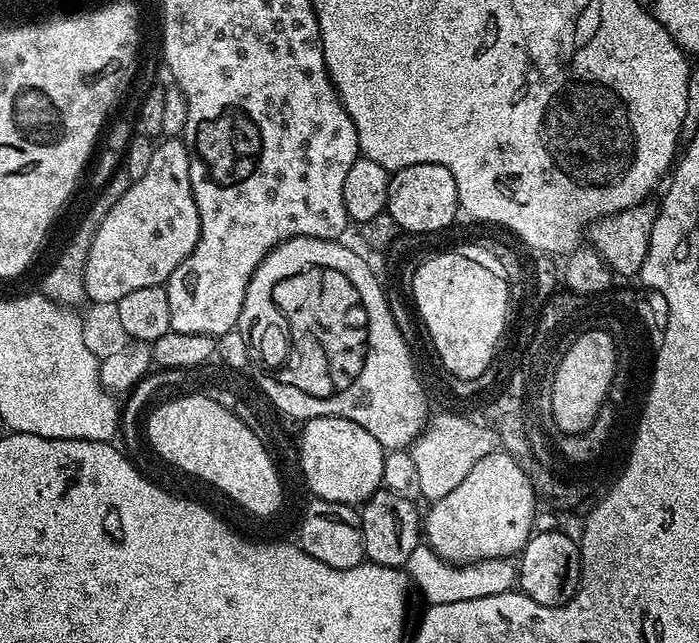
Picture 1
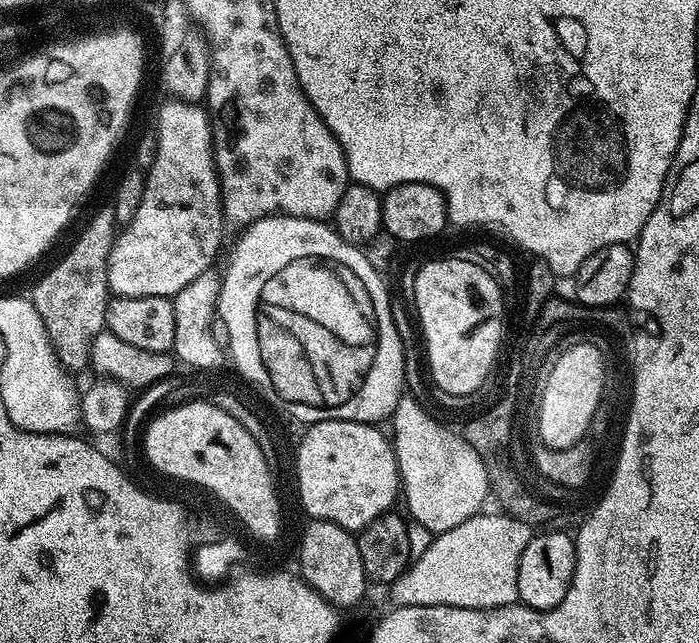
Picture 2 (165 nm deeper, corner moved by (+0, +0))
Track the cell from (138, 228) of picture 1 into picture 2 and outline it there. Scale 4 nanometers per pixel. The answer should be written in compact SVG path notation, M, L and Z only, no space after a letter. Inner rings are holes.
M181 101L177 105L164 109L164 117L154 121L154 135L157 138L157 157L151 169L146 172L144 181L144 193L142 202L138 210L134 210L134 218L130 218L119 229L116 240L113 242L113 248L110 250L108 258L108 291L112 296L167 296L174 298L198 274L209 271L216 260L216 255L220 252L220 243L224 240L224 228L226 221L224 218L224 205L220 203L220 177L216 174L216 161L214 159L214 149L212 147L212 121L209 113L205 111L199 103L187 103Z

